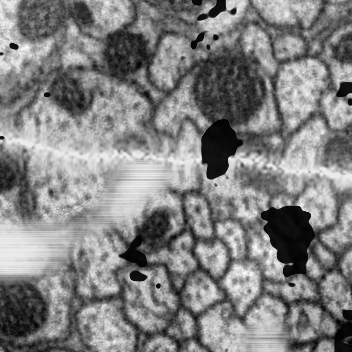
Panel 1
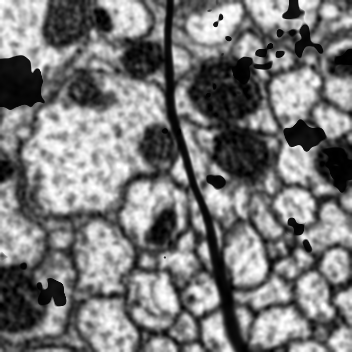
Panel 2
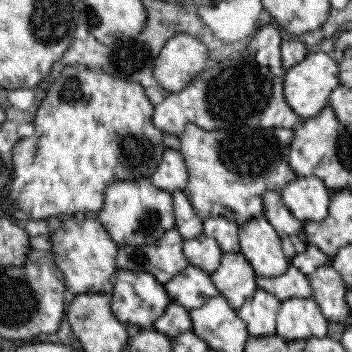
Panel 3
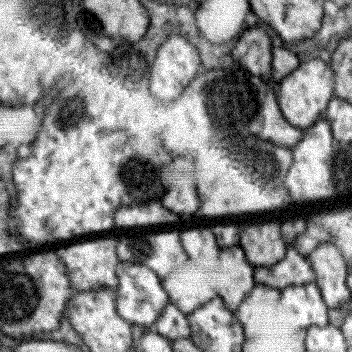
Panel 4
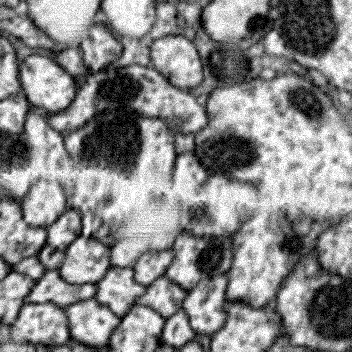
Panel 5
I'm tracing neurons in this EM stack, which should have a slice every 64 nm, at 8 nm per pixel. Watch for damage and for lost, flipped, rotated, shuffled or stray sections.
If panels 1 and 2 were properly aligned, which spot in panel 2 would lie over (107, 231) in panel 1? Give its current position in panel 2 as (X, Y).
(116, 233)

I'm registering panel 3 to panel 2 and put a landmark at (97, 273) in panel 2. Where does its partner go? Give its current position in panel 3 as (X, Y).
(83, 271)

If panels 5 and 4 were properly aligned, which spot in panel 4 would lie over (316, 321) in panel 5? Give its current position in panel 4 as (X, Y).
(31, 305)

